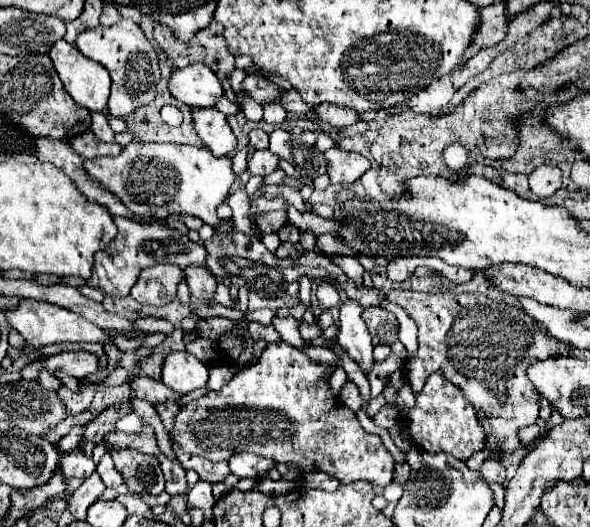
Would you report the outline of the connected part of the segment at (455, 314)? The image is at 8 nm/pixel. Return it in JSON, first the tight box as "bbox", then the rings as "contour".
{"bbox":[388,289,570,459],"contour":[[[392,289],[388,301],[406,309],[418,327],[418,351],[406,361],[404,379],[414,395],[420,393],[426,379],[442,371],[444,379],[464,391],[464,397],[474,405],[480,425],[486,435],[486,449],[492,449],[490,459],[504,459],[520,447],[518,429],[534,425],[538,417],[538,393],[526,377],[526,369],[554,353],[566,355],[570,343],[558,341],[544,333],[544,327],[520,313],[514,305],[492,301],[486,295],[454,295],[454,293],[420,293],[410,289]]]}

